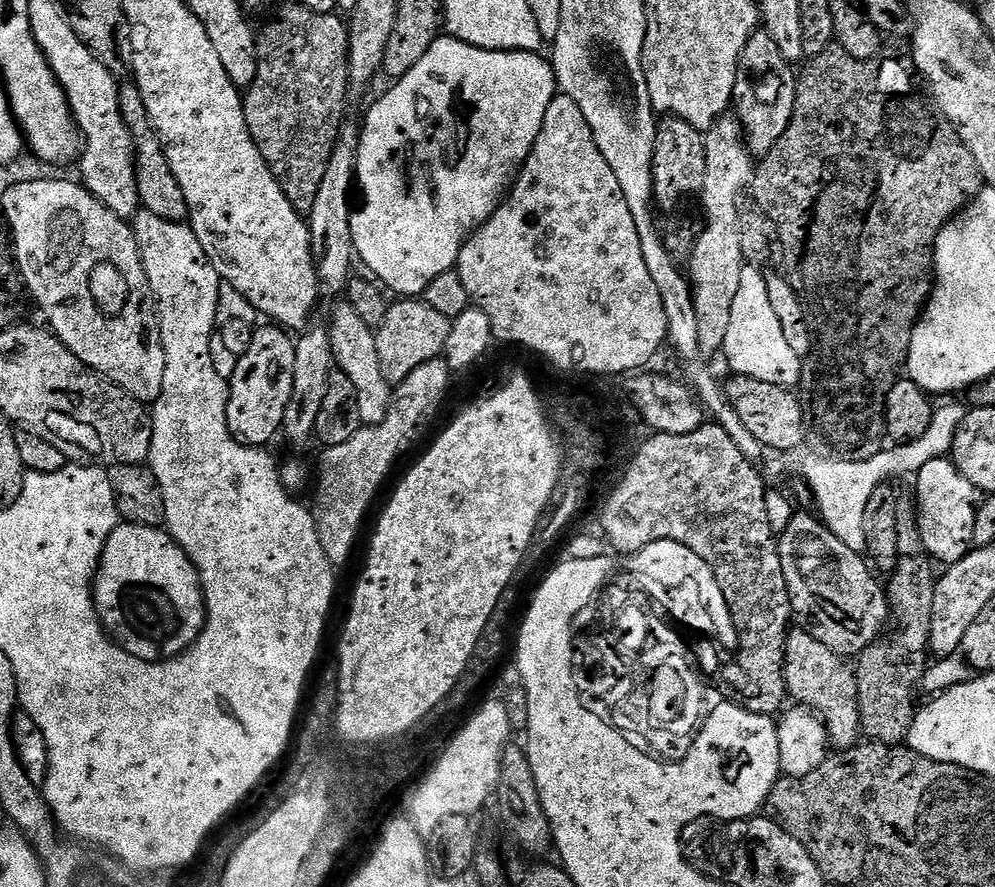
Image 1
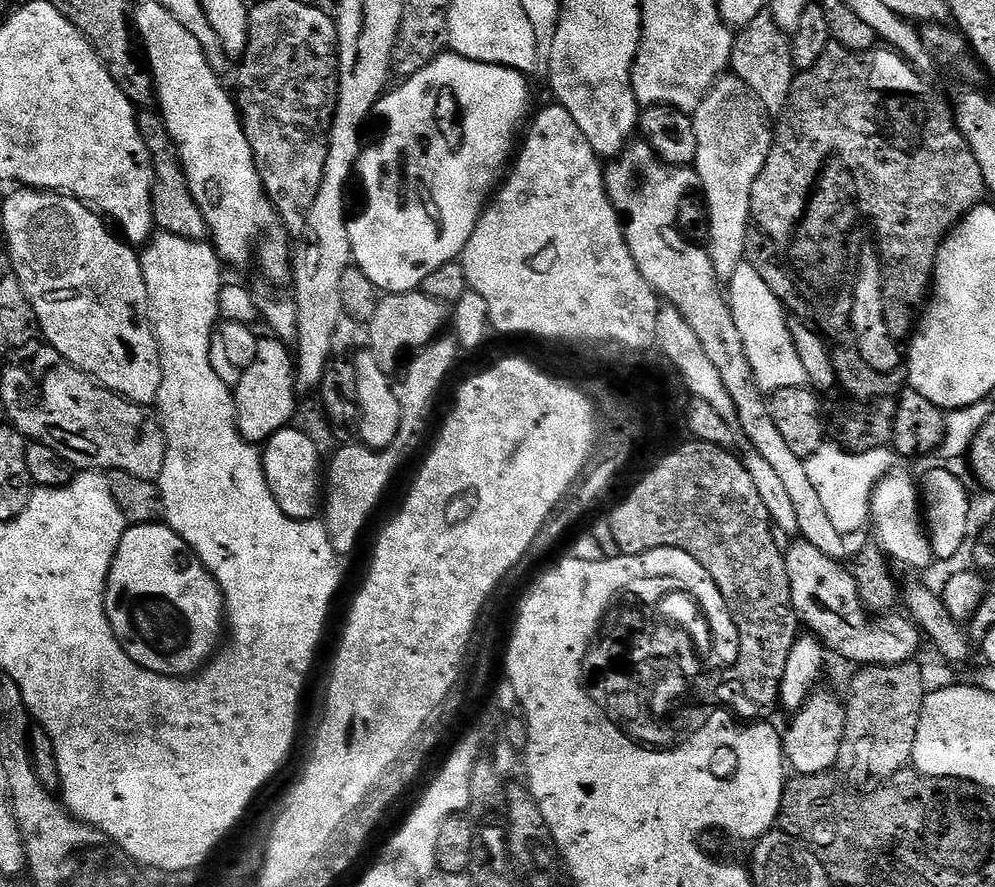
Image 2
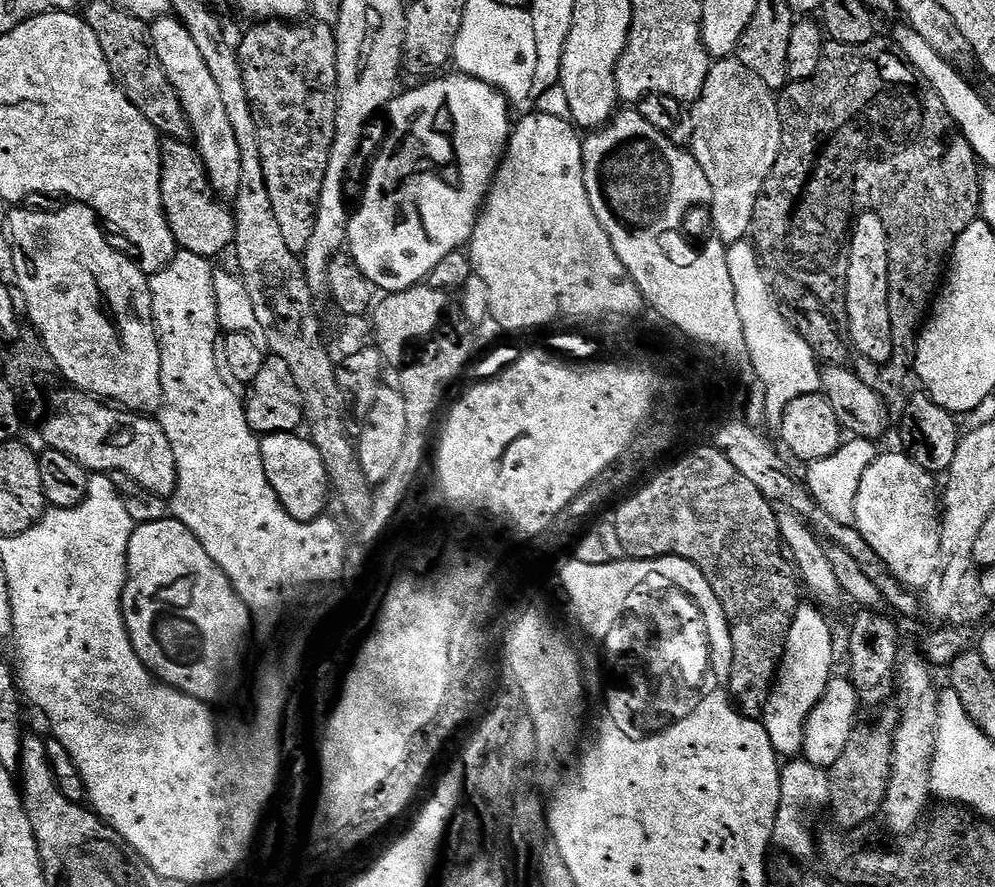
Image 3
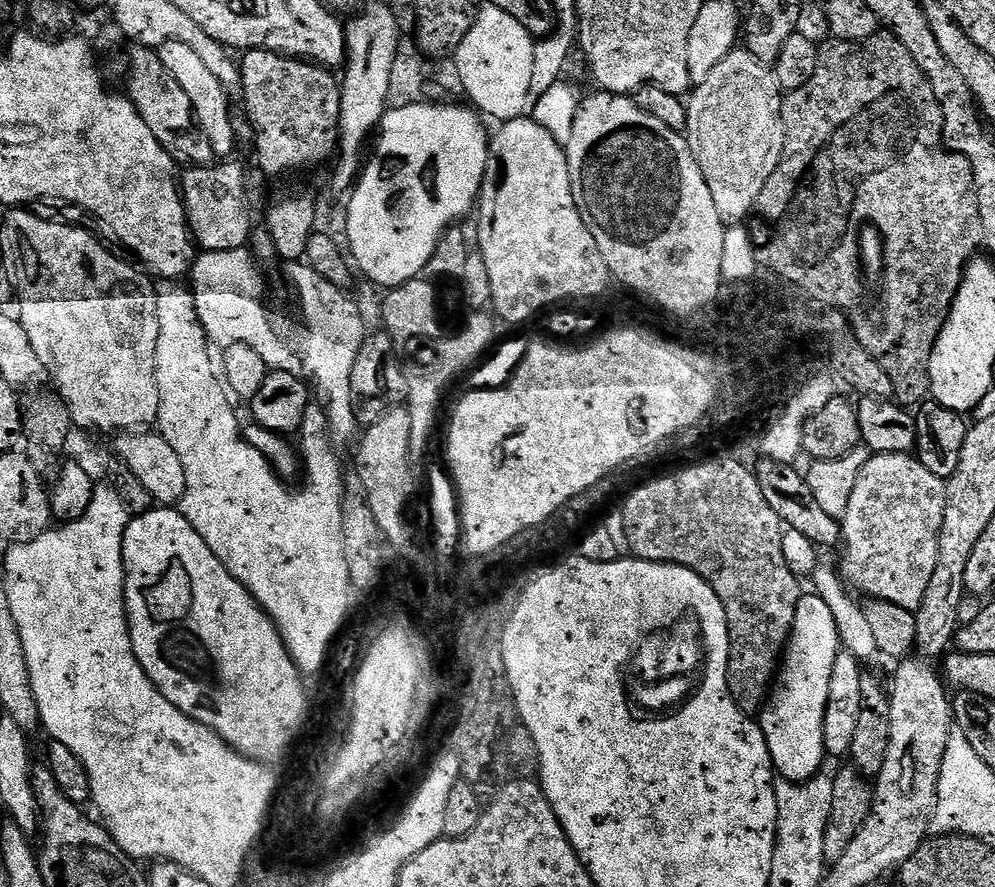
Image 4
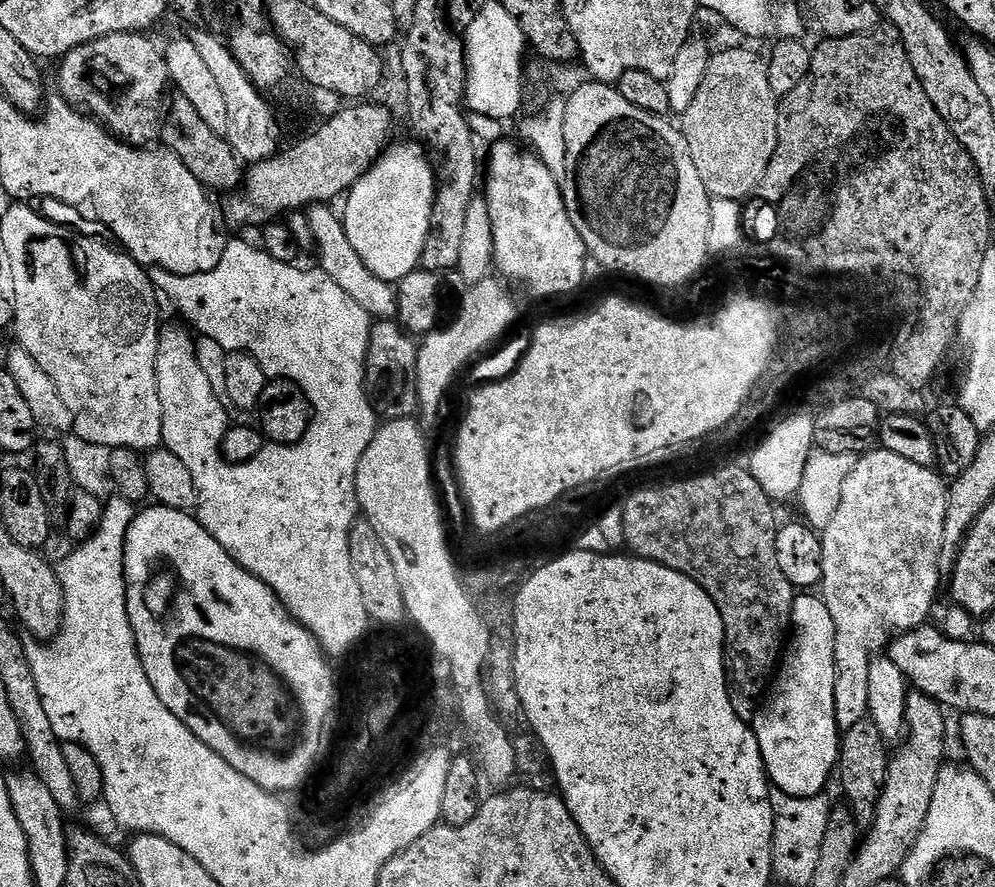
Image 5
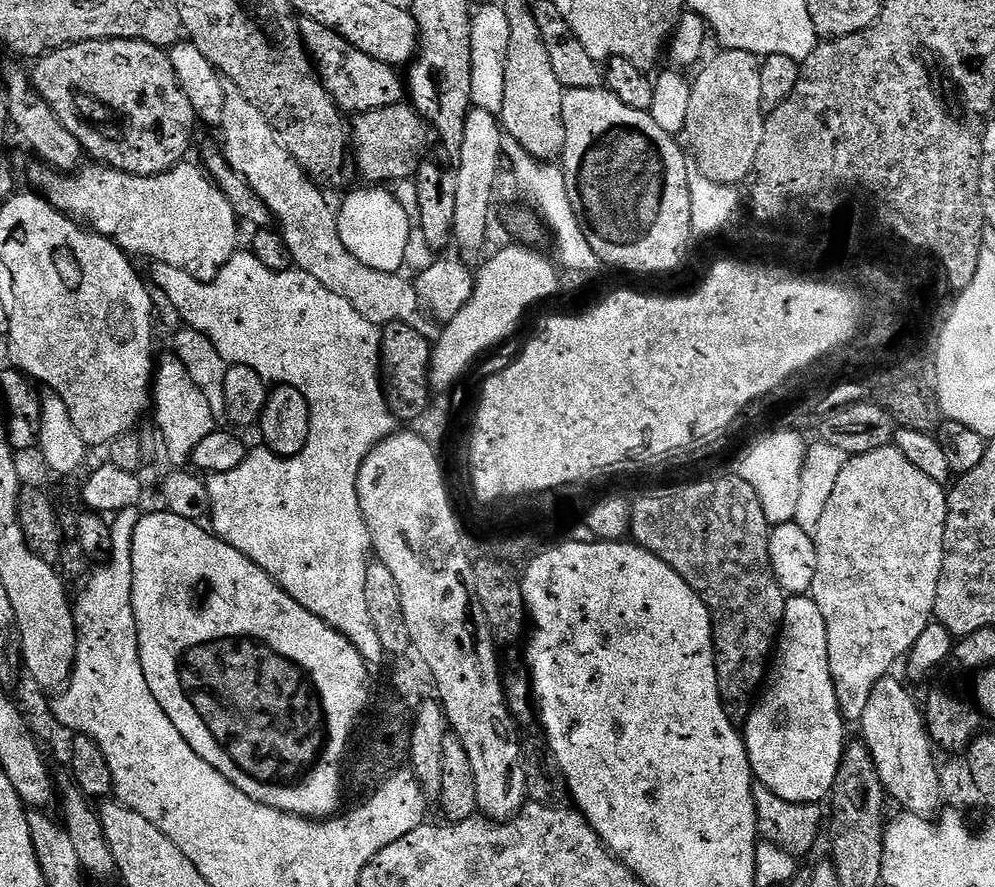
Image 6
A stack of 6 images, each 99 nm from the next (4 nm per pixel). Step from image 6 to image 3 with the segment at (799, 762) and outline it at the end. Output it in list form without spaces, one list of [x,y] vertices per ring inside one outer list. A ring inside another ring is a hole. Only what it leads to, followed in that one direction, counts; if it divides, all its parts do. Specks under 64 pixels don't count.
[[[801,603],[790,622],[784,657],[776,672],[776,682],[772,685],[772,693],[762,717],[764,729],[766,734],[770,734],[770,742],[777,757],[796,758],[803,753],[806,722],[810,718],[810,710],[818,706],[822,694],[826,694],[826,686],[832,681],[832,659],[835,656],[832,628],[828,625],[827,618],[814,605]]]

